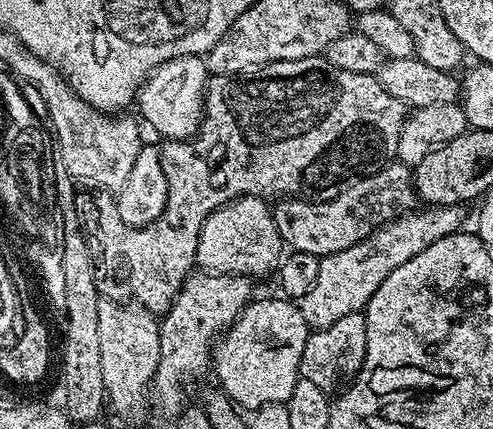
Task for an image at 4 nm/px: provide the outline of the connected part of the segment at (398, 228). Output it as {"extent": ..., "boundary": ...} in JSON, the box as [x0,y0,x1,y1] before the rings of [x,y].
{"extent":[299,204,467,329],"boundary":[[[464,204],[425,206],[404,213],[396,220],[388,220],[367,238],[355,242],[355,246],[339,250],[339,254],[321,257],[315,286],[311,286],[311,290],[307,290],[305,297],[299,301],[301,313],[310,329],[326,328],[347,314],[362,311],[375,290],[383,286],[383,278],[387,278],[391,270],[403,266],[403,262],[411,262],[415,254],[423,254],[423,250],[427,250],[427,246],[432,246],[434,242],[439,242],[439,238],[447,238],[462,231],[466,227],[465,211],[467,208]]]}

